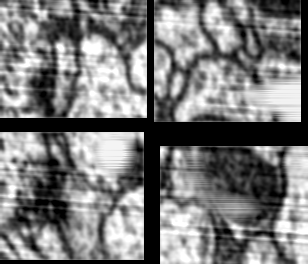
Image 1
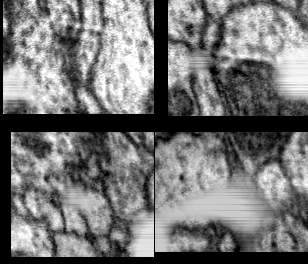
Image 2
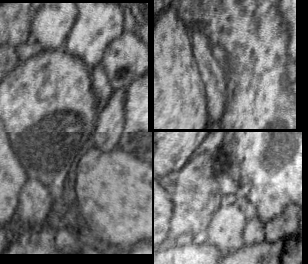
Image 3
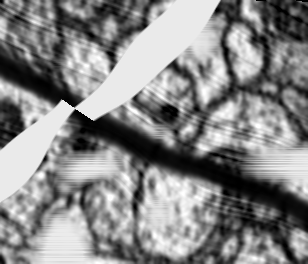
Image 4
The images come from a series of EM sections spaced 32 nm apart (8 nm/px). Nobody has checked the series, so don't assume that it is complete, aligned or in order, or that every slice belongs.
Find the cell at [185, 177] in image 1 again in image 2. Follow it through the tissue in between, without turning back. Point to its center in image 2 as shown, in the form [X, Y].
[213, 109]

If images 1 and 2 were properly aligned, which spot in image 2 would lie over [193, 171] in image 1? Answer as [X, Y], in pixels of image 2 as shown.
[221, 96]

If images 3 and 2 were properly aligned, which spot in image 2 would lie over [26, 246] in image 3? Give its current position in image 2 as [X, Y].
[288, 226]

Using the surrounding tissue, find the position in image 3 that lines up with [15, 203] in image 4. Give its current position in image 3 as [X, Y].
[277, 202]

